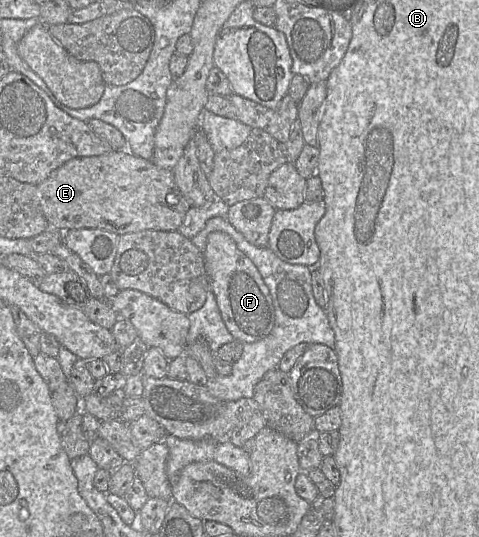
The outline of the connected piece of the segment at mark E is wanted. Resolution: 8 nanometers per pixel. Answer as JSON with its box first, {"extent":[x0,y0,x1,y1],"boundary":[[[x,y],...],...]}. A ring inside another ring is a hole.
{"extent":[37,149,191,235],"boundary":[[[127,149],[99,156],[73,158],[53,170],[37,185],[37,191],[49,227],[59,231],[96,228],[117,235],[144,230],[177,231],[191,208],[175,182],[173,170],[160,168],[151,160],[138,157]]]}

